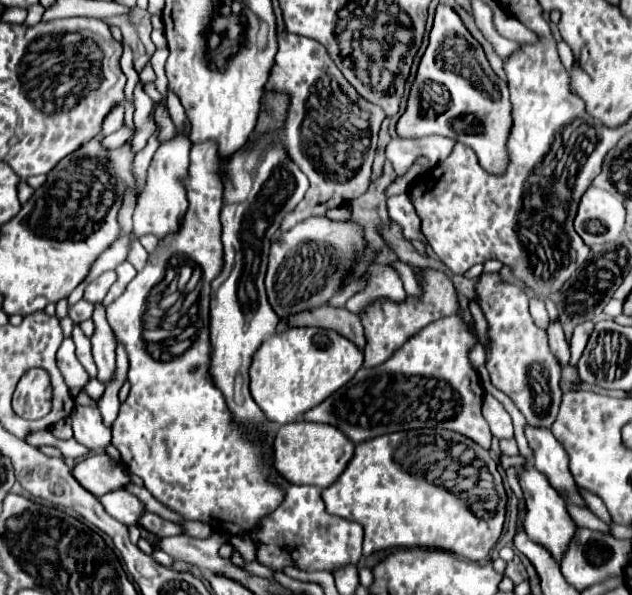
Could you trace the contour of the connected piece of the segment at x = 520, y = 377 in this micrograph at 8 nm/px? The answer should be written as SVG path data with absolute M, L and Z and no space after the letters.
M482 273L476 283L480 295L478 303L488 321L490 349L486 369L496 389L506 393L522 411L528 427L550 429L556 421L562 391L560 391L560 365L548 349L548 337L540 331L528 311L528 295L510 283L500 283L498 273Z

